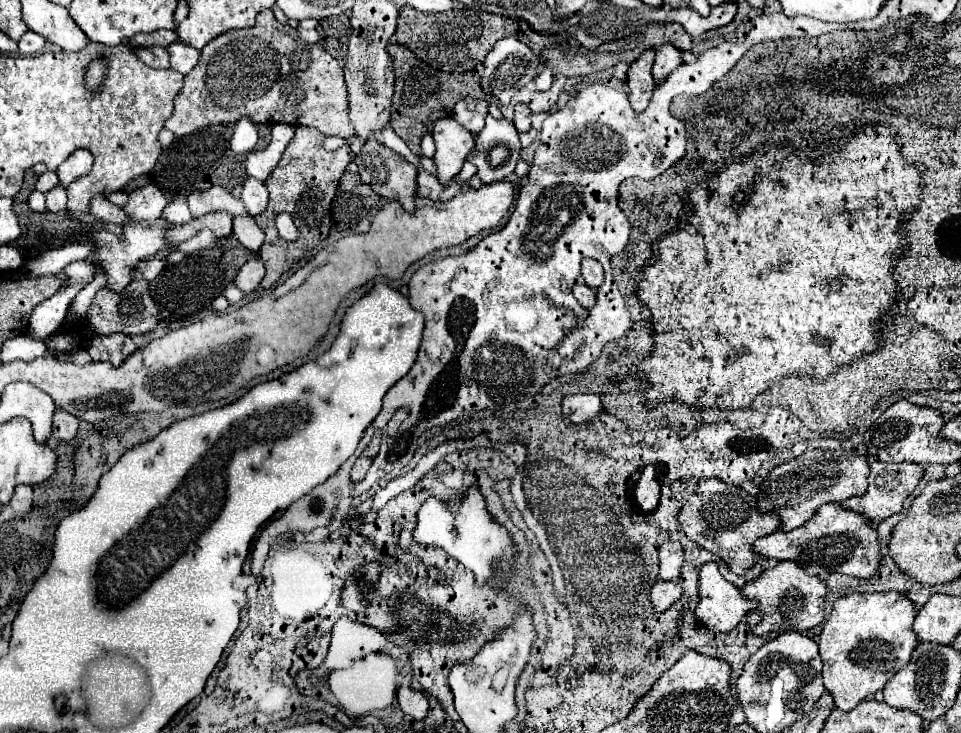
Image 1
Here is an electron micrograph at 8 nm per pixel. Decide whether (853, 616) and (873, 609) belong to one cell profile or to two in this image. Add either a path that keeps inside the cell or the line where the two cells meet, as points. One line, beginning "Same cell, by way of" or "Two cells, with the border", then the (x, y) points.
Same cell, by way of (862, 610)

